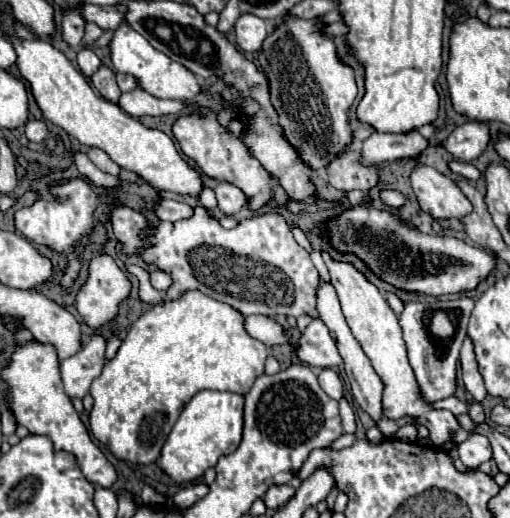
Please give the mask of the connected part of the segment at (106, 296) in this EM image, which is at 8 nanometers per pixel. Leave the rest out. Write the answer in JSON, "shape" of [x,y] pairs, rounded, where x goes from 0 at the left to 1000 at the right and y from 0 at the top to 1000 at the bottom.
{"shape":[[[210,490],[186,494],[175,514],[175,541],[163,548],[159,564],[151,568],[151,602],[159,606],[163,622],[175,633],[190,637],[229,610],[233,587],[253,575],[253,564],[257,564],[257,544],[253,544],[249,529],[225,510],[225,502]]]}

